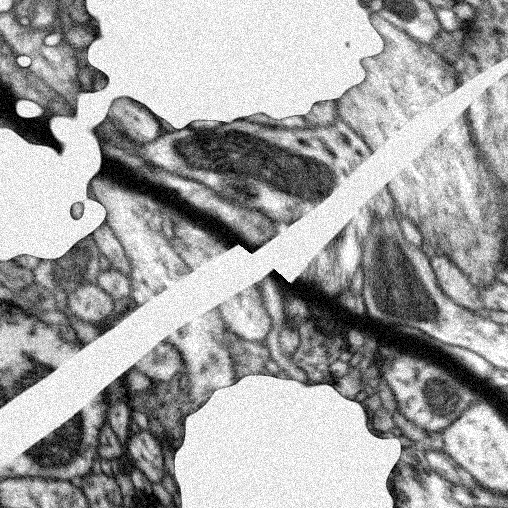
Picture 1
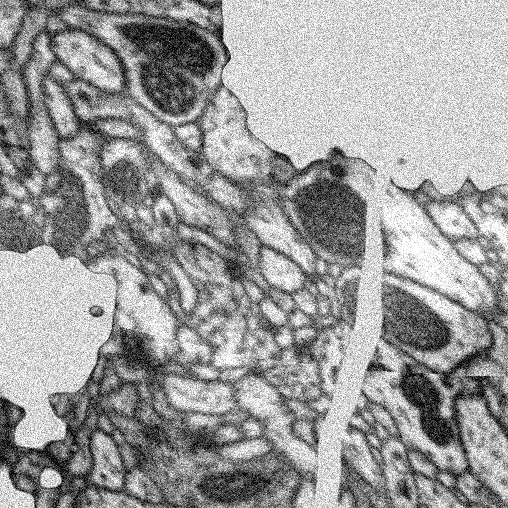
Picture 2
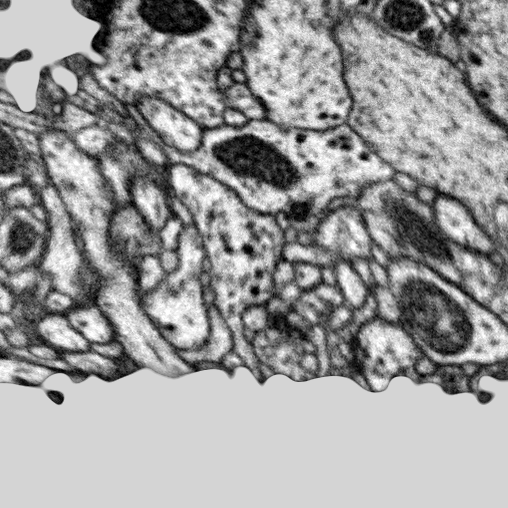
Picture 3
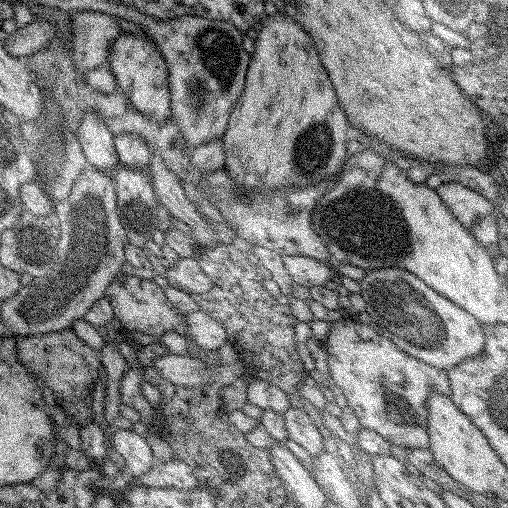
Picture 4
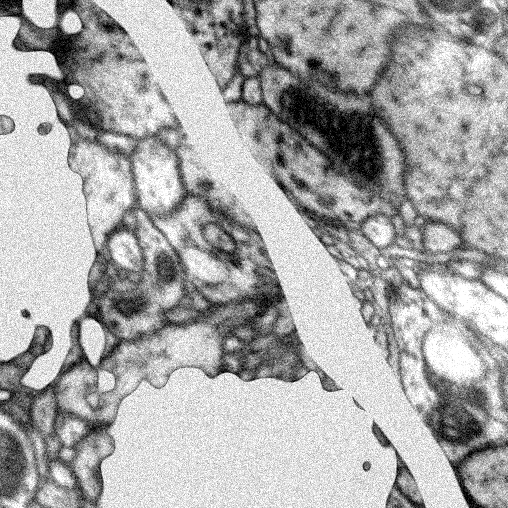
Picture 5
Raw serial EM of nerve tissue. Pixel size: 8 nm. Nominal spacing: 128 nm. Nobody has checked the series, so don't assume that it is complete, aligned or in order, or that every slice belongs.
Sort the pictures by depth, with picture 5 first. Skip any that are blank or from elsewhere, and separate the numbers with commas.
5, 3, 1, 4, 2

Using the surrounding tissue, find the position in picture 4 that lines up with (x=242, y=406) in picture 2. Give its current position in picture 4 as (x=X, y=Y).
(x=236, y=391)

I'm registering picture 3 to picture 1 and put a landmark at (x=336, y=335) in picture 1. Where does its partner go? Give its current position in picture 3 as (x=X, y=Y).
(x=292, y=320)

